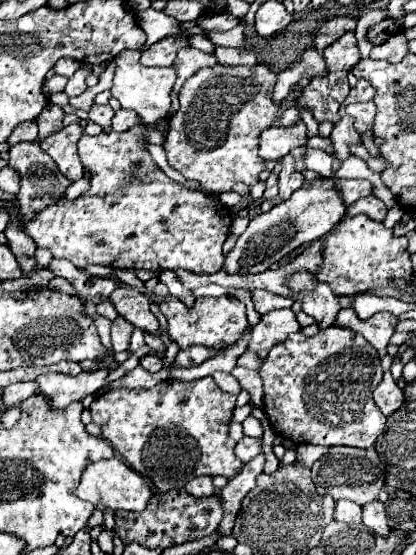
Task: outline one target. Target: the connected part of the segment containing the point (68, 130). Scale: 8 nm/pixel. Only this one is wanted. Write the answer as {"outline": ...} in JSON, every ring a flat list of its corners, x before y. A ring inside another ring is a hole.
{"outline":[[69,124,41,142,41,148,55,160,61,174,71,182,83,178,83,166,77,156,77,140,81,138,81,134,83,128,79,124]]}

